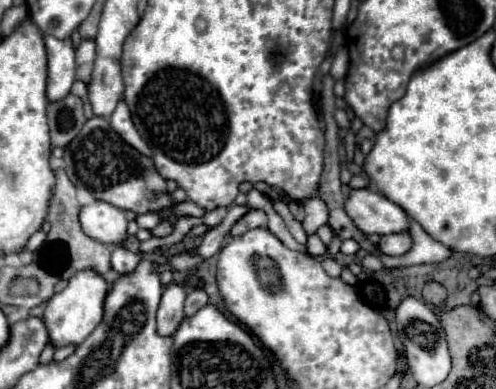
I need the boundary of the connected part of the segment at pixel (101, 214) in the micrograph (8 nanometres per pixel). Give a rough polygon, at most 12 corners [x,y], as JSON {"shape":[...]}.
{"shape":[[103,200],[81,206],[79,224],[103,244],[127,238],[125,212]]}

